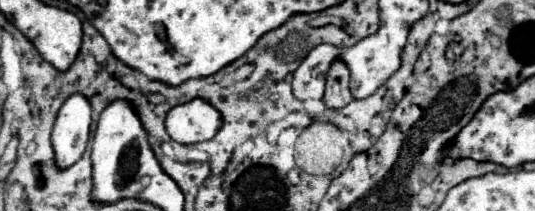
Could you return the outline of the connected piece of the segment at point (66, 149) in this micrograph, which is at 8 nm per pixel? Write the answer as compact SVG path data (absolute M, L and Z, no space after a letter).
M72 94L60 108L52 136L56 166L70 168L86 150L90 138L90 104L82 94Z

